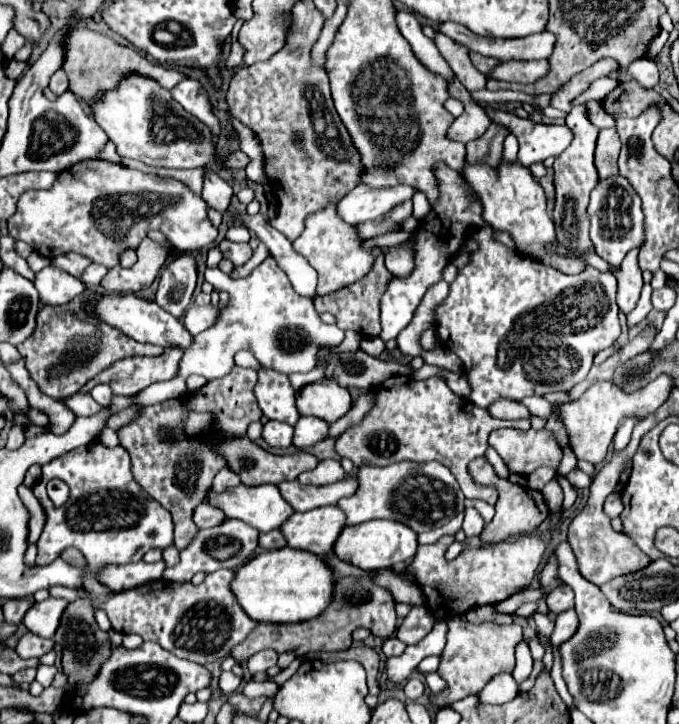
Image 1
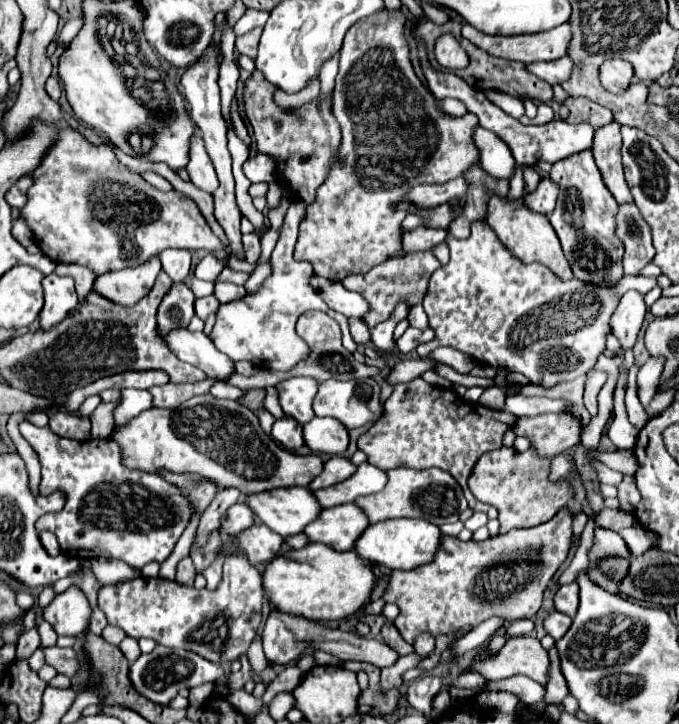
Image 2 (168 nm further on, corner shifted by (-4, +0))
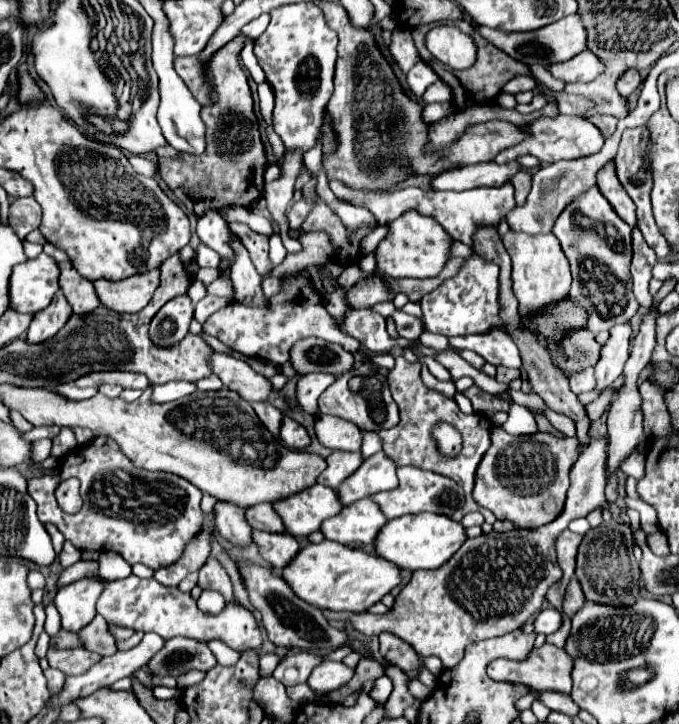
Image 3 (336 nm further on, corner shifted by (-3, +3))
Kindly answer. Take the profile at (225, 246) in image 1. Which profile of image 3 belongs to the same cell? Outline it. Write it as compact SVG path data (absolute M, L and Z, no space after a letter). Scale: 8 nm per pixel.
M233 222L229 224L231 230L241 238L241 242L245 244L245 248L249 250L251 254L251 260L257 268L257 272L261 276L265 276L269 272L269 258L267 258L267 252L269 252L269 236L265 234L257 234L253 232L249 226L245 224L239 224L239 222Z

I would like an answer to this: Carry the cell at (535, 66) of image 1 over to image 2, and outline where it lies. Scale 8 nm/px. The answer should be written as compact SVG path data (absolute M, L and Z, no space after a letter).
M566 55L562 59L556 59L556 61L548 61L548 63L530 63L528 65L530 71L534 71L534 75L538 75L540 79L548 81L550 85L556 85L556 83L564 83L570 73L572 73L572 67L574 67L574 61Z

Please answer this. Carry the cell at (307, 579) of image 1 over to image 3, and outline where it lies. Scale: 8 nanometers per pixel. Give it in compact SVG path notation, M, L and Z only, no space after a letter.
M331 540L301 548L301 552L293 556L293 564L283 568L281 578L287 580L289 588L293 588L301 600L333 612L365 612L401 582L401 574L395 564L381 556L367 554L363 550L351 550Z

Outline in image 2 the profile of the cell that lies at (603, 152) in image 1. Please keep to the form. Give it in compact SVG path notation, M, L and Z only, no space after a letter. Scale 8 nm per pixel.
M612 121L596 129L594 145L592 145L594 161L602 173L602 179L608 191L614 195L618 203L624 205L624 203L632 203L632 195L630 195L628 183L624 179L624 171L622 171L620 147L622 147L622 137L620 137L618 123Z

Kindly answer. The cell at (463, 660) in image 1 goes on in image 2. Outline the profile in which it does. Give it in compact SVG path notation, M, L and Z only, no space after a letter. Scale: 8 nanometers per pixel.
M512 637L506 641L506 647L494 657L484 659L474 667L474 671L482 673L486 679L506 679L514 675L526 675L540 685L548 683L548 667L550 657L548 651L540 645L536 637Z

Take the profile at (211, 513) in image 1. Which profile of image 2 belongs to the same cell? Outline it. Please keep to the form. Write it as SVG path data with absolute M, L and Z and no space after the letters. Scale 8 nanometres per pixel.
M238 501L234 507L230 507L230 511L226 511L226 519L222 519L222 533L236 535L238 531L252 527L254 523L256 515L252 513L252 509L244 501Z

